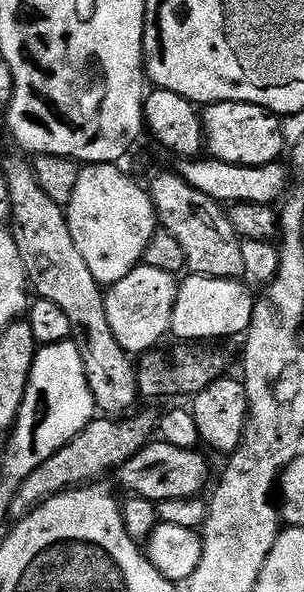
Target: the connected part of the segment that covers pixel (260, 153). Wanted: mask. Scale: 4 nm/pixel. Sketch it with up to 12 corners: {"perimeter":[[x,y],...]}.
{"perimeter":[[222,101],[201,116],[205,149],[261,167],[285,153],[282,120]]}

